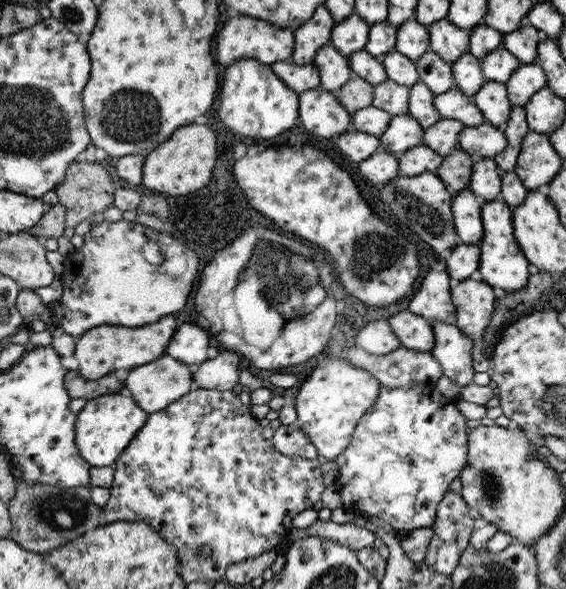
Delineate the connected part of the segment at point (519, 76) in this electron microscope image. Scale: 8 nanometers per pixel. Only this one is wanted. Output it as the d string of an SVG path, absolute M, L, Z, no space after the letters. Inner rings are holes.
M537 63L518 65L518 69L514 69L514 73L505 83L508 102L512 107L524 108L531 99L530 97L544 86L546 86L546 78Z

